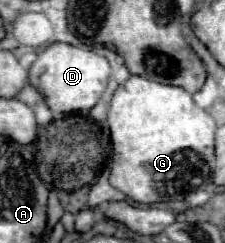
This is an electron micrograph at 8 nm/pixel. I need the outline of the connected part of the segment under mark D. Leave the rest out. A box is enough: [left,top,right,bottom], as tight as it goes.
[17,41,109,113]

